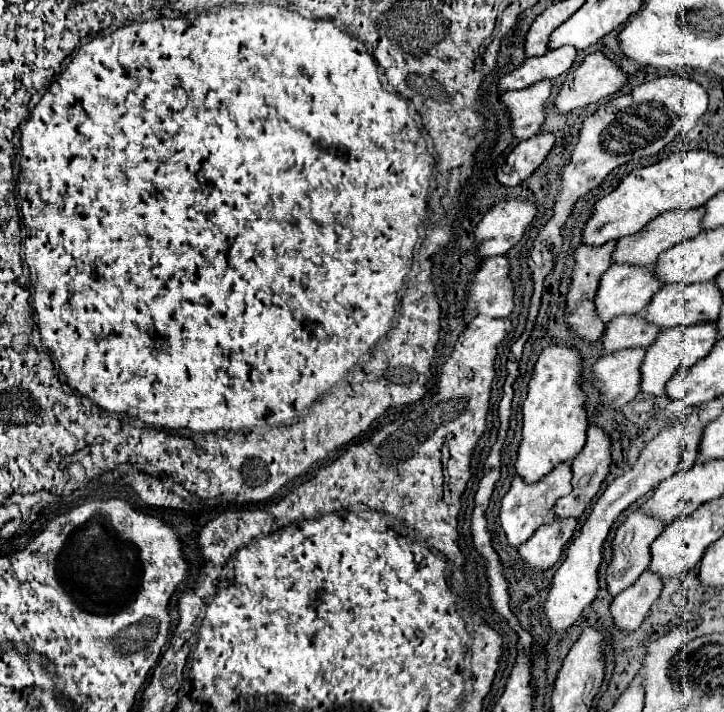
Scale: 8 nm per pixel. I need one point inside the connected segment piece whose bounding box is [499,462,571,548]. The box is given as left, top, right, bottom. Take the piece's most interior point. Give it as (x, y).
(523, 509)

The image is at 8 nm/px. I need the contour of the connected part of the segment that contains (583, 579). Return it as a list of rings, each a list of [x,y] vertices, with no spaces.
[[[695,408],[695,412],[687,418],[687,422],[673,424],[673,426],[661,430],[651,442],[647,442],[637,464],[631,470],[627,470],[623,476],[615,478],[605,488],[605,492],[599,496],[599,500],[591,508],[589,518],[585,520],[585,524],[581,528],[581,534],[577,538],[573,538],[573,542],[565,550],[565,560],[557,568],[557,572],[551,580],[551,590],[549,590],[549,596],[545,600],[545,614],[549,618],[549,626],[555,634],[565,636],[567,628],[573,626],[577,622],[577,618],[581,616],[583,608],[593,602],[597,588],[599,588],[597,568],[601,564],[601,546],[609,534],[609,528],[617,520],[617,516],[625,508],[629,508],[635,500],[639,500],[649,490],[653,490],[661,480],[673,476],[679,470],[679,466],[683,464],[683,458],[685,458],[685,468],[693,466],[693,462],[697,458],[701,434],[703,434],[703,430],[699,424],[699,408]]]

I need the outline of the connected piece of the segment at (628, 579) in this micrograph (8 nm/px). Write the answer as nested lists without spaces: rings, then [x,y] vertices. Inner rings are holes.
[[[633,512],[627,516],[627,520],[617,528],[615,538],[613,538],[613,560],[605,570],[605,582],[607,582],[607,592],[611,596],[617,596],[619,592],[623,592],[625,588],[629,588],[649,566],[649,546],[653,542],[653,538],[657,538],[663,530],[663,522],[659,522],[653,516],[647,516],[643,512]]]

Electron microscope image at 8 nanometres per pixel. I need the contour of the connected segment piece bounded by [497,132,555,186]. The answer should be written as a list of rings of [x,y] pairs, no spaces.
[[[547,132],[535,134],[533,138],[519,142],[509,152],[505,162],[497,168],[497,180],[503,186],[521,184],[541,166],[541,162],[545,160],[545,156],[553,148],[553,144],[555,144],[555,138],[553,138],[553,134],[547,134]]]

